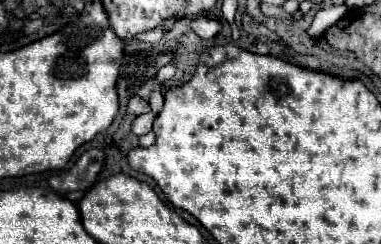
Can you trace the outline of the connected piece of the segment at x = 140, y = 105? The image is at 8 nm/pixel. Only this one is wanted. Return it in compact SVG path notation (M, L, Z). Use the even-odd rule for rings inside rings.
M133 96L133 98L129 100L127 110L129 110L129 114L133 114L133 116L145 114L145 112L149 112L149 102L147 102L147 100L143 100L141 96Z

